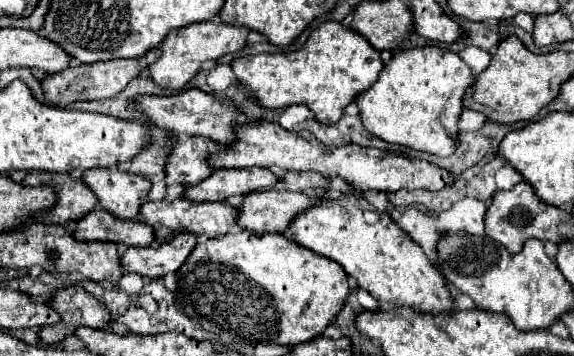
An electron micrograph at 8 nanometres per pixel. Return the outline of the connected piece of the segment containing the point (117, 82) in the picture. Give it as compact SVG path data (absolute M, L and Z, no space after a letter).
M153 48L149 54L133 60L107 60L97 64L81 64L81 66L69 66L63 72L51 74L43 78L43 90L47 104L53 106L67 106L71 102L79 100L103 100L117 96L133 78L137 78L147 66L151 66L161 56L161 48Z

